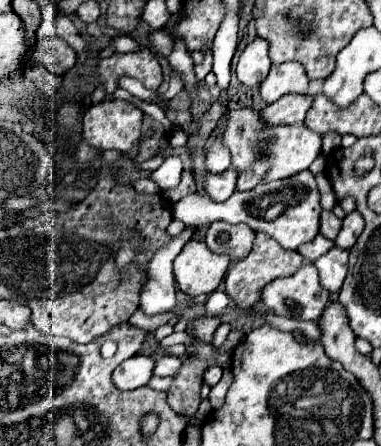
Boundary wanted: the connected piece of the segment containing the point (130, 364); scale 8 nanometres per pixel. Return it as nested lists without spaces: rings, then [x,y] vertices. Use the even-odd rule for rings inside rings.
[[[136,354],[124,360],[122,366],[118,366],[112,372],[112,382],[118,390],[134,390],[148,384],[148,380],[152,378],[152,370],[154,370],[154,360],[150,356]]]

